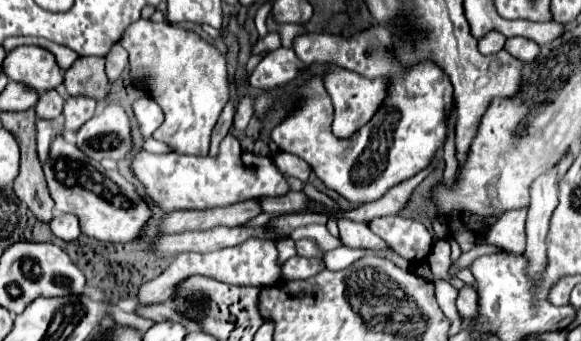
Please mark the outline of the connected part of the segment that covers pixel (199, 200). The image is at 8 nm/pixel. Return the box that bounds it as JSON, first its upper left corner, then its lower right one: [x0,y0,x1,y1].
[130,135,290,212]

